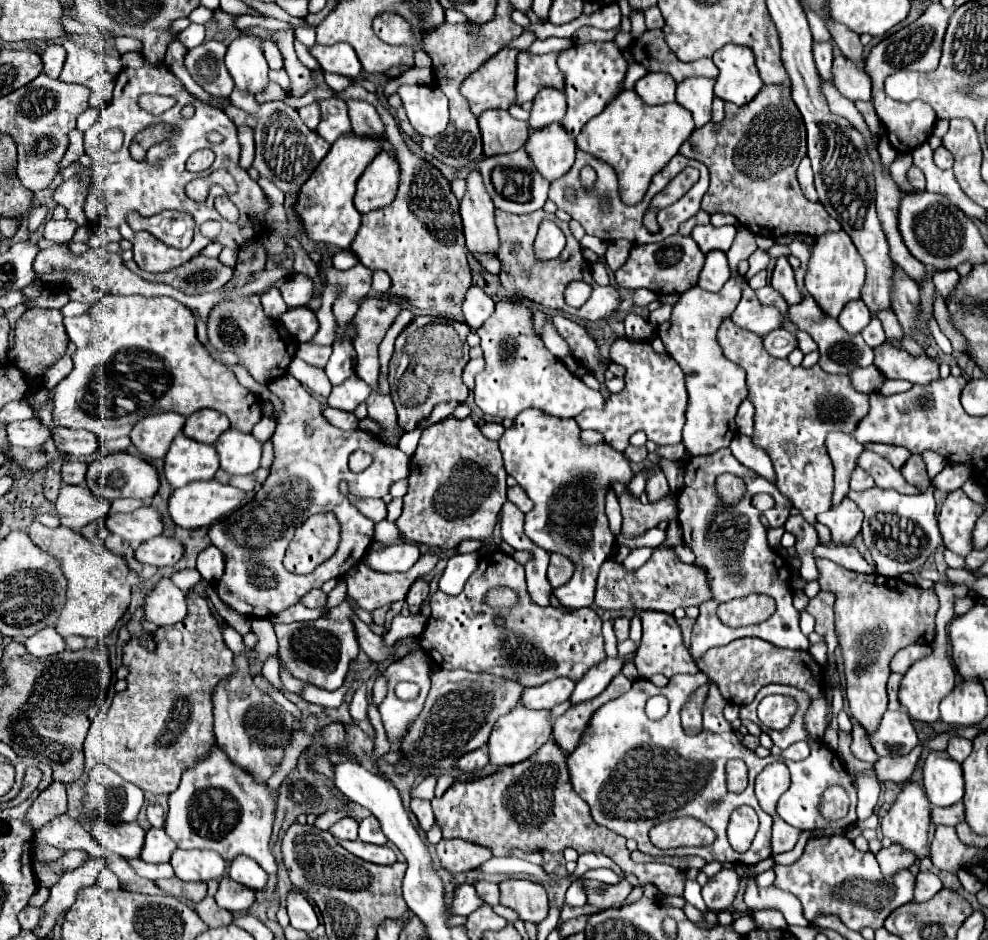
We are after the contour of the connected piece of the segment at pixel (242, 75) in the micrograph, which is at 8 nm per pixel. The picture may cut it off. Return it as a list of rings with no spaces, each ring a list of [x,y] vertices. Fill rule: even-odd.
[[[242,32],[232,40],[226,52],[226,68],[230,70],[238,88],[252,94],[266,88],[268,82],[268,62],[262,52],[264,38]]]

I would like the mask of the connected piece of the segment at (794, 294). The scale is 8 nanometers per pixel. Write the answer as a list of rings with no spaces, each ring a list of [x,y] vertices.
[[[780,256],[778,262],[776,262],[776,268],[772,272],[772,280],[770,280],[772,288],[776,292],[782,294],[784,300],[788,300],[788,304],[798,304],[802,300],[802,294],[798,292],[796,288],[796,282],[794,282],[794,272],[792,272],[792,266],[788,262],[786,256]]]

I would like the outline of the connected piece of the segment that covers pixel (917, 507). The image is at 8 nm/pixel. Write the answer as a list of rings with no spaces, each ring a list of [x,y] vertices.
[[[870,488],[862,492],[850,492],[848,498],[854,500],[864,512],[864,524],[862,524],[864,544],[870,550],[874,564],[882,576],[900,576],[904,572],[918,572],[928,560],[928,556],[940,548],[942,536],[934,516],[936,502],[932,490],[924,494],[906,496],[894,490]]]

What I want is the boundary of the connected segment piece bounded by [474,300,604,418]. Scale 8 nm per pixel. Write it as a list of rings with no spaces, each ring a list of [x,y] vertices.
[[[498,302],[496,312],[478,328],[484,352],[484,370],[476,376],[476,406],[490,416],[516,418],[526,408],[538,408],[550,416],[574,418],[586,408],[602,408],[604,396],[592,390],[554,354],[546,352],[540,338],[534,336],[532,310],[516,302]]]

